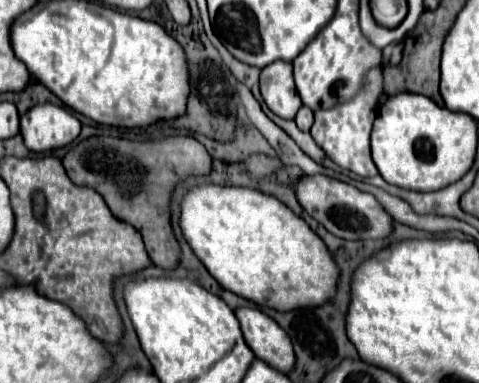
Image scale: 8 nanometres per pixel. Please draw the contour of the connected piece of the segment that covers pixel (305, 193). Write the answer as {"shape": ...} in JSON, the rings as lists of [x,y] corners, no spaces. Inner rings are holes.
{"shape":[[[302,174],[294,182],[294,194],[300,202],[300,206],[316,220],[320,222],[330,234],[346,240],[368,240],[368,238],[386,238],[392,230],[392,218],[388,212],[376,202],[372,194],[360,192],[358,188],[340,182],[336,178],[324,176],[324,174]]]}

